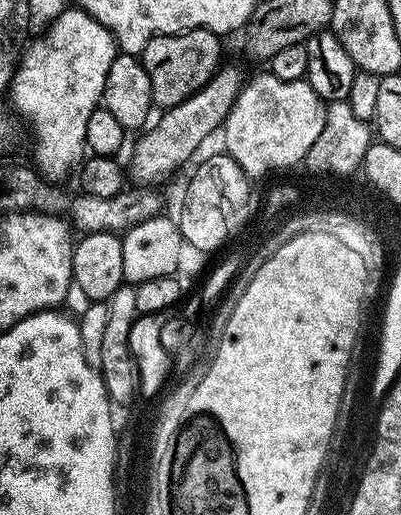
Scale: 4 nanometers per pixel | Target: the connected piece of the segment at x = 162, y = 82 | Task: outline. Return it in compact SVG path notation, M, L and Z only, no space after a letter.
M193 28L171 36L154 36L144 46L140 59L152 82L152 98L159 109L165 110L177 106L192 98L218 71L223 63L222 44L219 33L207 28Z

